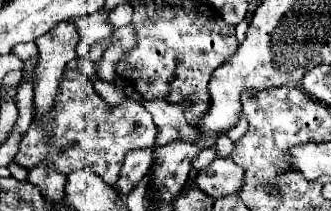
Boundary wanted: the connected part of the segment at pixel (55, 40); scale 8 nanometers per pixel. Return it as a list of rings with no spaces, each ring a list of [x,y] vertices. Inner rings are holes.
[[[63,21],[47,31],[43,37],[35,39],[39,47],[39,67],[35,81],[35,111],[45,115],[55,103],[59,81],[63,77],[65,65],[75,59],[75,45],[79,41],[77,29],[71,21]]]

